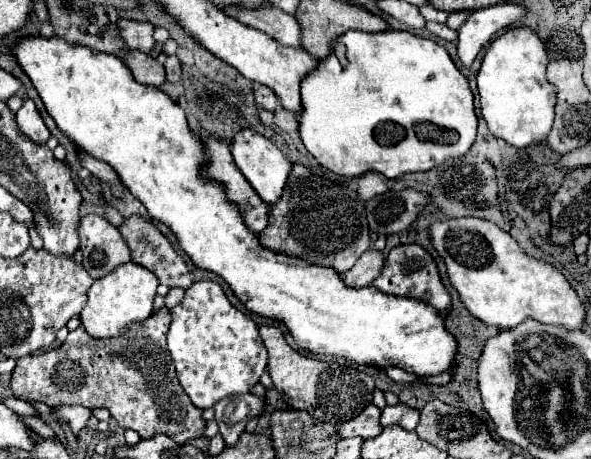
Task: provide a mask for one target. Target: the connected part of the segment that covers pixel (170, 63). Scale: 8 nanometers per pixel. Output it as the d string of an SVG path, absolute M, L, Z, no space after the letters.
M175 55L167 57L167 61L165 61L165 79L167 81L179 81L181 79L181 63Z

